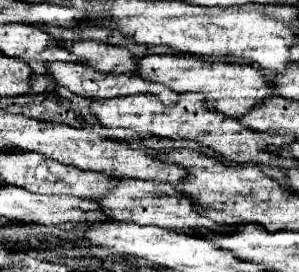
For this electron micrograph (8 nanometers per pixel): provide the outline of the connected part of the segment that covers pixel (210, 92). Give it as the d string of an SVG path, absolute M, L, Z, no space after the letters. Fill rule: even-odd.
M153 54L145 56L139 60L139 70L137 74L143 76L145 80L161 82L173 92L203 92L207 100L217 108L219 112L225 112L227 116L241 118L245 116L251 108L263 104L267 98L277 96L273 92L273 84L267 78L261 68L255 68L251 64L227 64L227 62L217 62L209 64L205 60L193 60L189 56L173 56L173 54Z

